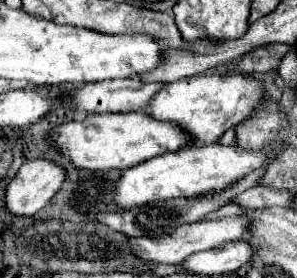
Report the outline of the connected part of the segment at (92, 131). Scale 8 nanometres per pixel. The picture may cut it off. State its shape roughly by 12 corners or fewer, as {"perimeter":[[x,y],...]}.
{"perimeter":[[145,113],[85,115],[49,133],[77,169],[129,169],[189,137]]}

